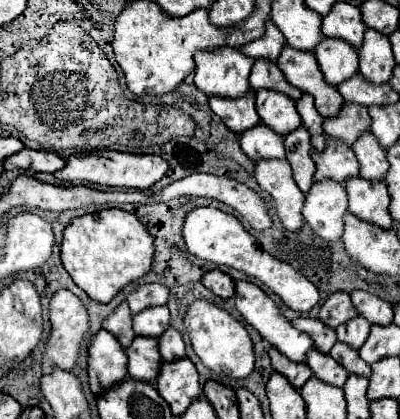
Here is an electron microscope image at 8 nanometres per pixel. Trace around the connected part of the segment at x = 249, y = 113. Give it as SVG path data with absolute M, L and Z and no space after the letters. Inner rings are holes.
M247 95L247 99L209 99L209 107L233 133L245 133L247 129L259 125L259 115L255 111L255 97Z

